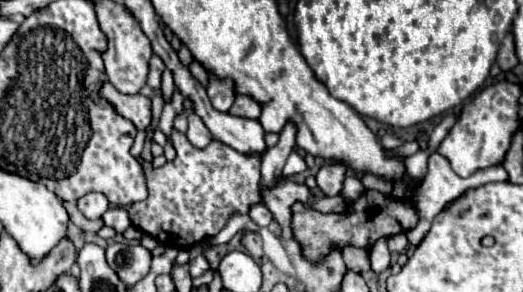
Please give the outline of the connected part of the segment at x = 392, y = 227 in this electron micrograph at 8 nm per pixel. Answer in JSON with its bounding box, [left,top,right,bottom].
[293,191,417,261]

